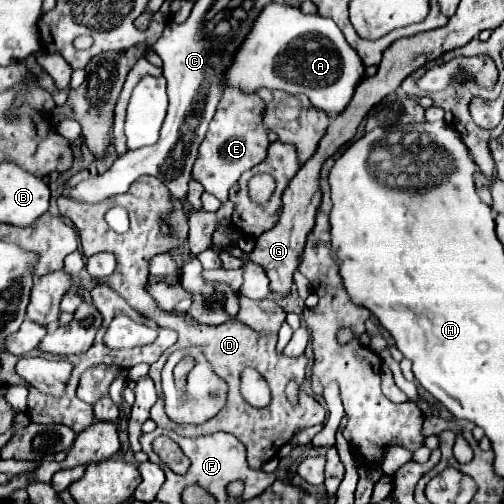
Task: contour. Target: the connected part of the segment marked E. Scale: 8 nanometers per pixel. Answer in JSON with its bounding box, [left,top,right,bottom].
[193,87,269,201]

